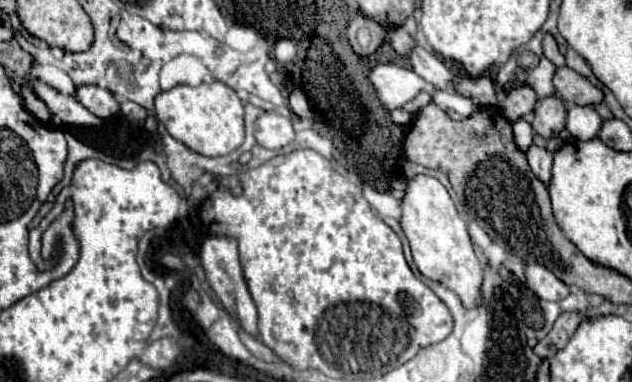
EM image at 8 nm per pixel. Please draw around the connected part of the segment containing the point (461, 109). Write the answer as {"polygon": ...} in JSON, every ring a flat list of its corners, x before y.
{"polygon":[[435,90,431,94,431,100,443,110,447,112,453,120,463,120,473,112,473,102,469,98,463,98,457,92,449,92,449,90]]}

